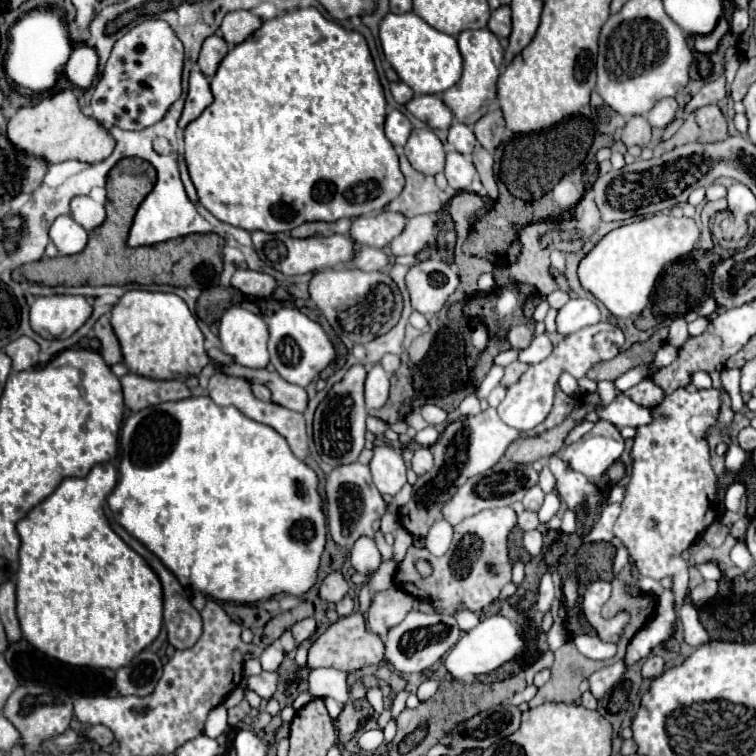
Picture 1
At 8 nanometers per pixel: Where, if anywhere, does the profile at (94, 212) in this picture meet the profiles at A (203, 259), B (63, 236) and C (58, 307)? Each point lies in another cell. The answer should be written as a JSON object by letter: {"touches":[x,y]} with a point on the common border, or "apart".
{"A":{"touches":[97,227]},"B":{"touches":[79,223]},"C":"apart"}

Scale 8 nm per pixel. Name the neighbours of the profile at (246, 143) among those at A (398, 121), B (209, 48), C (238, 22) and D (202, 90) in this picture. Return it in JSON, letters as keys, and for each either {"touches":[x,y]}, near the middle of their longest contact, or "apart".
{"A":{"touches":[385,132]},"B":{"touches":[219,63]},"C":{"touches":[249,36]},"D":{"touches":[205,108]}}

